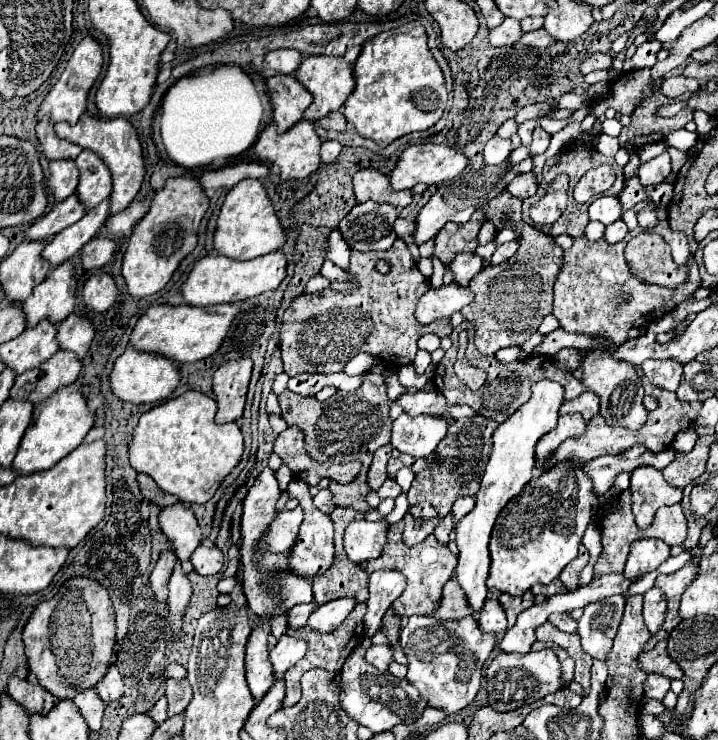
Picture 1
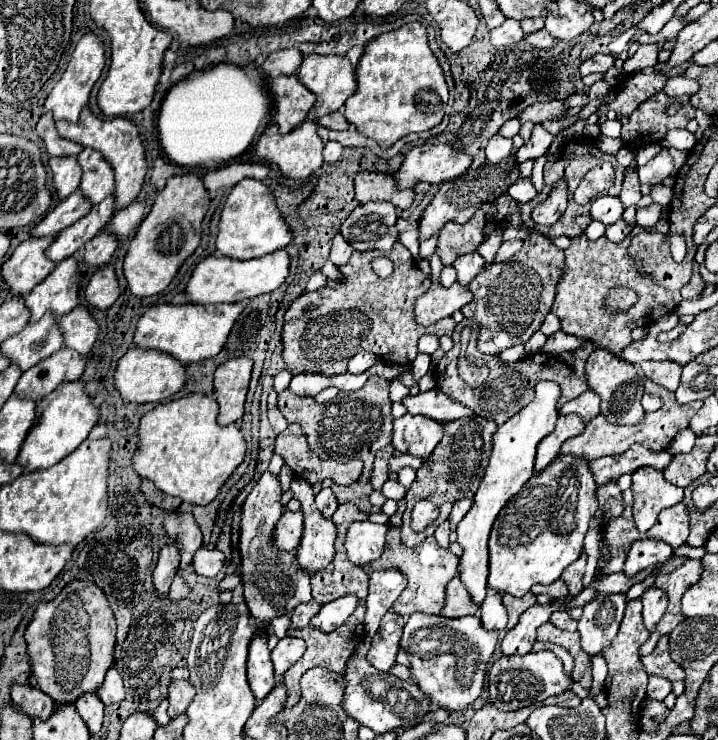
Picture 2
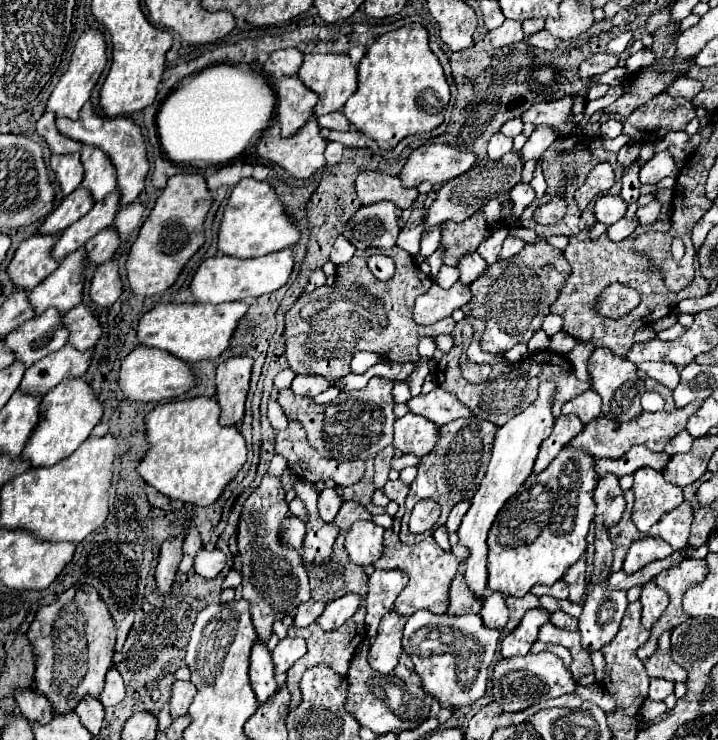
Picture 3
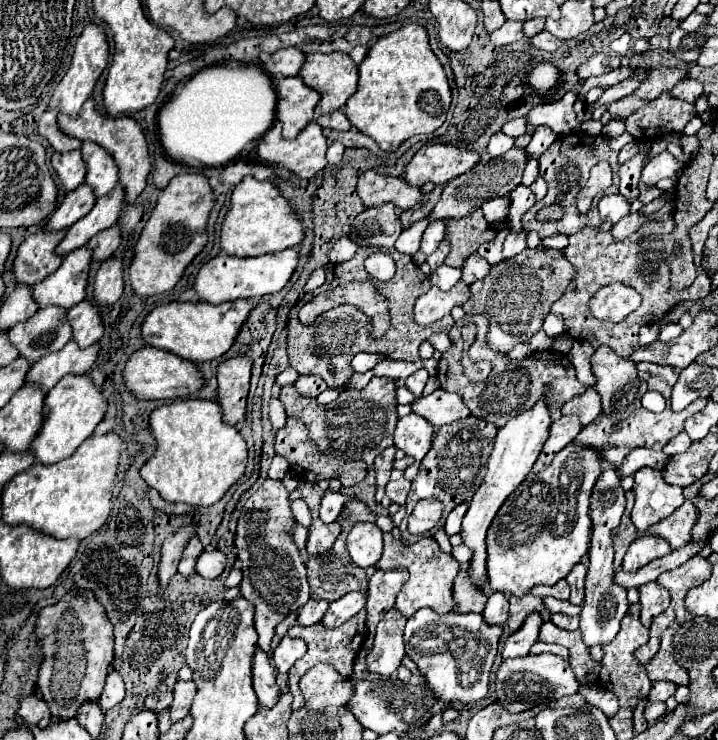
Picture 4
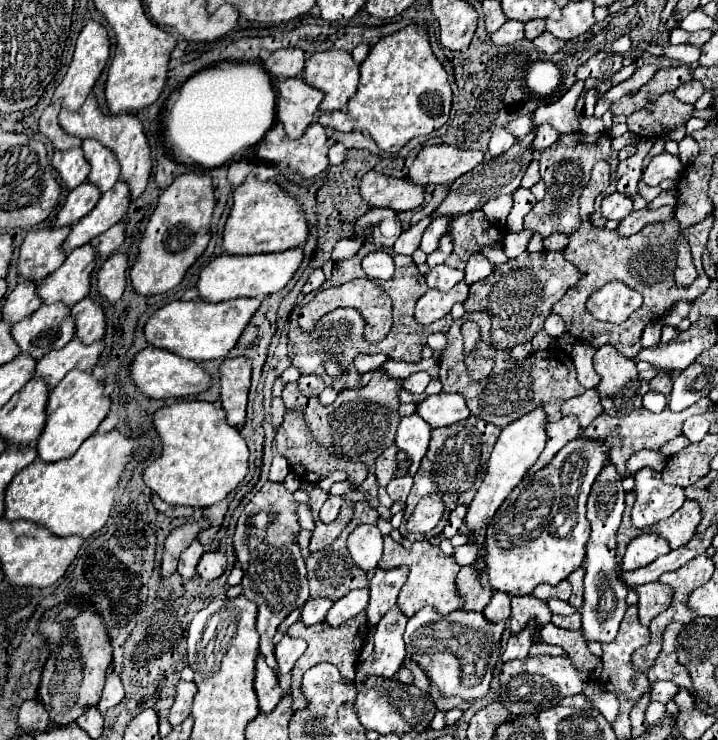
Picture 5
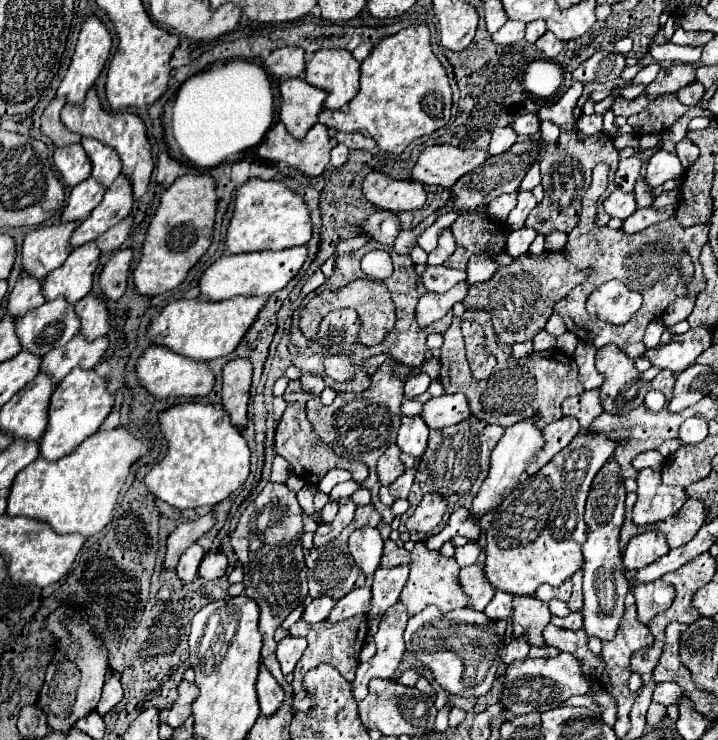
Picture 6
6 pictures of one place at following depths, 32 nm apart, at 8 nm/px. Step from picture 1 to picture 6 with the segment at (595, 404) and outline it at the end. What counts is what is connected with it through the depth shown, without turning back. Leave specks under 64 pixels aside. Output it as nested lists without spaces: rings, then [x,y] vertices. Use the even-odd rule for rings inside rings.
[[[588,390],[580,396],[570,396],[562,404],[564,416],[574,416],[580,422],[580,428],[588,428],[594,418],[598,418],[604,410],[600,404],[600,392],[598,390]]]

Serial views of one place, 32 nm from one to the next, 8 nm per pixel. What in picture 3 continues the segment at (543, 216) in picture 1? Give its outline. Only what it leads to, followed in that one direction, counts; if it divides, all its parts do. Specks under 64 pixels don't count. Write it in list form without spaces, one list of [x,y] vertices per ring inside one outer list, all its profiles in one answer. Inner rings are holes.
[[[560,196],[552,198],[552,202],[540,206],[534,212],[534,220],[540,224],[554,224],[560,220],[560,216],[564,216],[564,198],[560,198]]]

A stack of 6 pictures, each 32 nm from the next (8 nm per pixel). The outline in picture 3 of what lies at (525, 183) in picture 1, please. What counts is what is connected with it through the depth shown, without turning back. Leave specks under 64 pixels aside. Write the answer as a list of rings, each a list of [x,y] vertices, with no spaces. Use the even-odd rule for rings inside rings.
[[[518,184],[516,188],[512,188],[512,192],[508,194],[510,196],[510,202],[512,202],[512,216],[516,220],[520,220],[522,212],[534,202],[534,190],[530,184]]]

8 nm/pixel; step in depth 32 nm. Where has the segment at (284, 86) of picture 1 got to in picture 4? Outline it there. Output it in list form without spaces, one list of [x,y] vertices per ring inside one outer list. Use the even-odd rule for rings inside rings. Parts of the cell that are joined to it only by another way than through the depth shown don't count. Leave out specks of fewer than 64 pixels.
[[[298,76],[280,78],[276,82],[278,104],[276,118],[282,122],[284,138],[296,138],[306,124],[314,120],[314,108],[320,102],[320,92],[306,86]]]

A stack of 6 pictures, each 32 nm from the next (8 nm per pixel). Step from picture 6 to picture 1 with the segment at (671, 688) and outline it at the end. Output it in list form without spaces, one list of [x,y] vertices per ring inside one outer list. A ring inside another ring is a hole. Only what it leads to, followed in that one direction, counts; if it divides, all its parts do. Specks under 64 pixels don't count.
[[[650,674],[646,684],[644,684],[644,696],[646,698],[654,698],[654,700],[664,700],[668,690],[670,690],[670,680],[664,678],[664,676]]]

